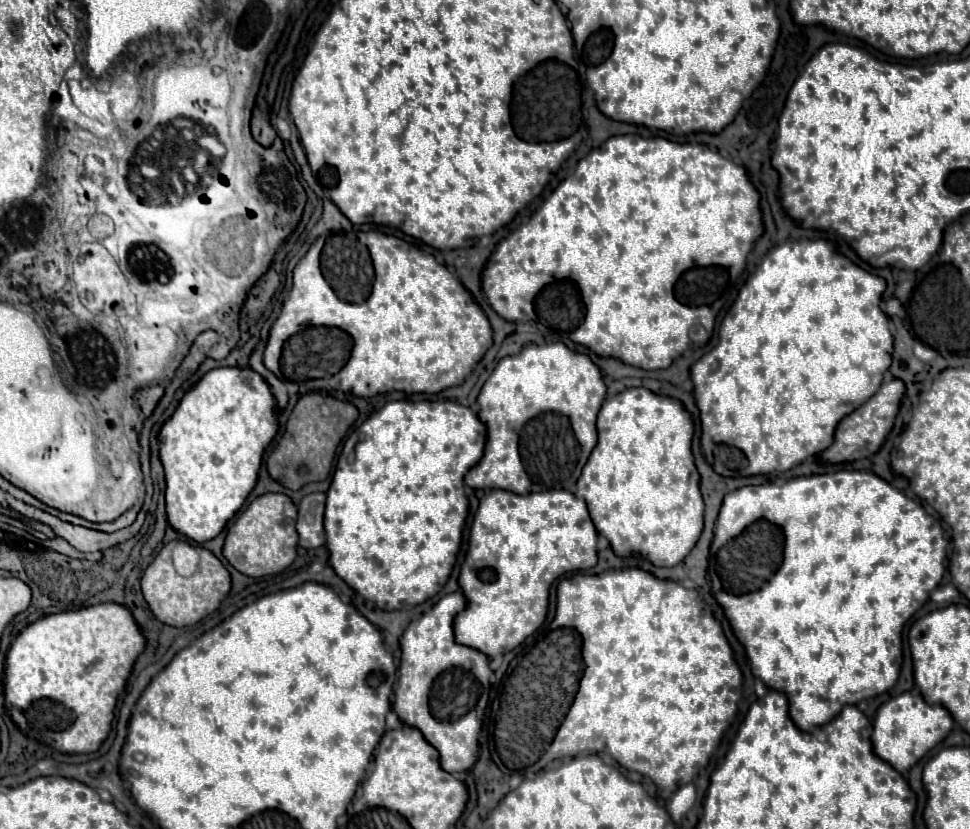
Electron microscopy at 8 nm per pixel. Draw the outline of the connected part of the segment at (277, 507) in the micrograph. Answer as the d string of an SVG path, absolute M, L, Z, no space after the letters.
M266 493L254 499L230 525L224 557L244 575L262 577L284 571L296 559L298 533L296 533L298 511L288 495L282 493Z

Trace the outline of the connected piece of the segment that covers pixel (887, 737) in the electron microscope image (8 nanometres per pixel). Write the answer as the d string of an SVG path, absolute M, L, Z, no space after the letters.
M902 693L888 703L884 703L874 719L874 753L888 761L896 771L906 773L914 763L918 763L938 741L942 741L952 729L954 719L950 711L942 705L930 705L920 693Z

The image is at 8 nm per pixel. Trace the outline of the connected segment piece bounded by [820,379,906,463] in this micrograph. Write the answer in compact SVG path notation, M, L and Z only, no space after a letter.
M890 379L890 381L882 383L882 387L866 403L862 403L858 409L854 409L850 415L846 415L840 421L834 443L826 451L822 451L820 457L828 463L844 463L844 461L872 457L880 449L880 445L884 443L886 435L890 433L890 429L894 425L904 391L906 391L906 387L904 387L904 381L900 381L900 379Z

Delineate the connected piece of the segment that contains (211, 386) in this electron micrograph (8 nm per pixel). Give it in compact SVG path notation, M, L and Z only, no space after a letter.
M250 367L212 369L182 397L158 435L166 471L166 513L176 531L204 543L238 513L256 485L264 451L278 433L274 409L270 385Z

